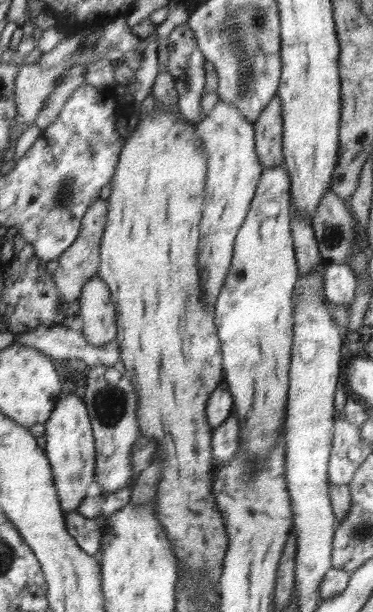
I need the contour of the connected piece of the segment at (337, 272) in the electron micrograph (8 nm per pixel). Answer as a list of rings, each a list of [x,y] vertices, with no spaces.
[[[328,263],[323,271],[325,297],[335,305],[351,306],[355,298],[357,280],[349,263]]]

